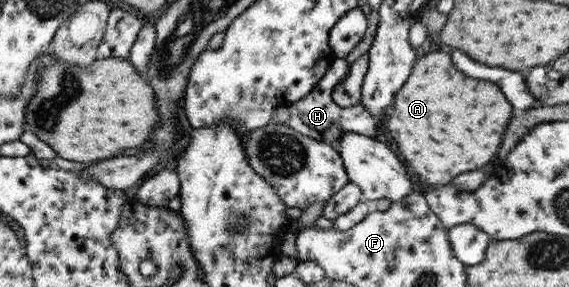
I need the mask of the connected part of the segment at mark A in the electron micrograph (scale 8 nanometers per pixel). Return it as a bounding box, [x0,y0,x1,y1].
[387,50,511,187]

